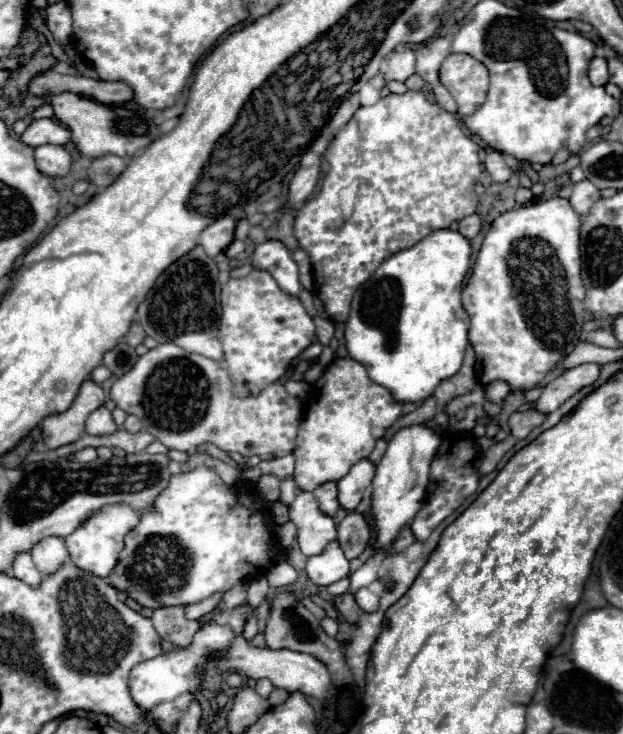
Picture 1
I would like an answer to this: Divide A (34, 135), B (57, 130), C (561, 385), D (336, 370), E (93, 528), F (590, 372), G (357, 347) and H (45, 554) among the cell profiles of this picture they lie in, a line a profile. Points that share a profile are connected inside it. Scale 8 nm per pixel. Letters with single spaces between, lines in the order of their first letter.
A B
C F
D
E
G
H

